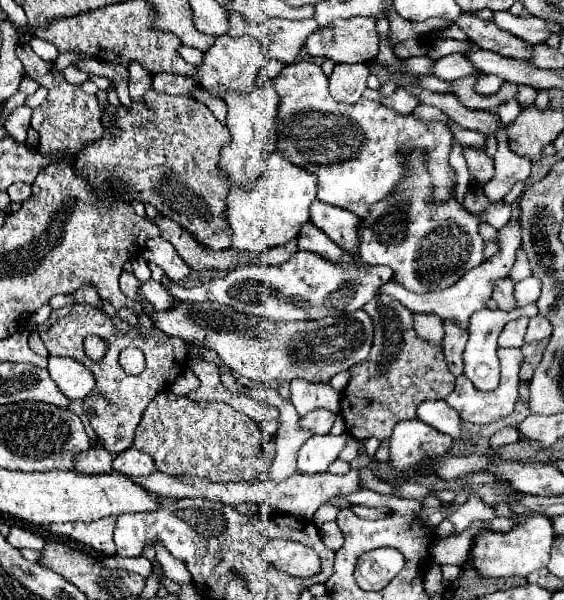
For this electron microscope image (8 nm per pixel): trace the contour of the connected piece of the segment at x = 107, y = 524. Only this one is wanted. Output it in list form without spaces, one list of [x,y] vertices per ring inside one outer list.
[[[105,517],[93,523],[55,523],[49,525],[49,531],[53,535],[65,535],[71,537],[99,553],[115,555],[115,543],[113,543],[113,529],[115,529],[115,517]]]

